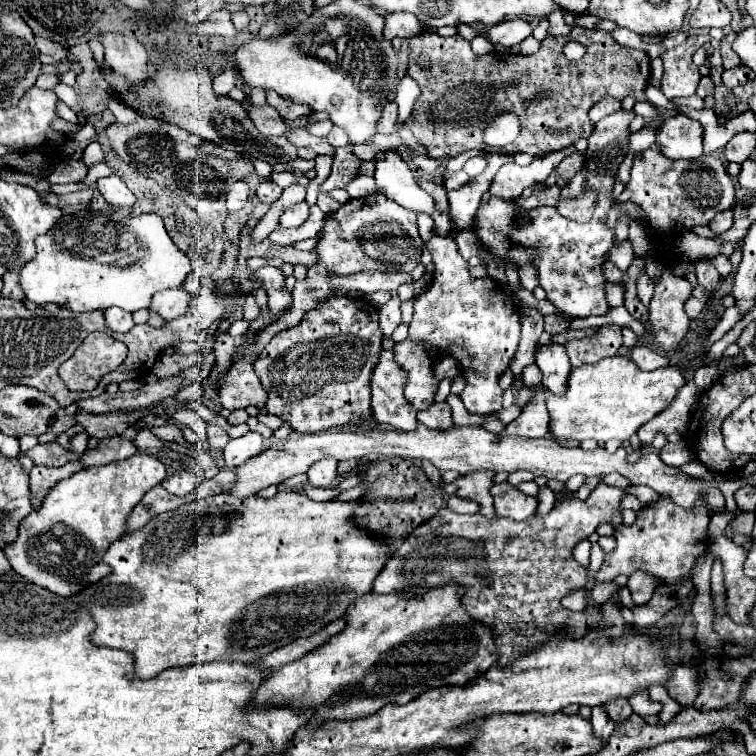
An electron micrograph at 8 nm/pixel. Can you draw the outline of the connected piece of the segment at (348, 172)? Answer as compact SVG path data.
M345 146L345 148L337 148L335 156L333 156L333 170L329 174L329 178L320 185L321 190L335 190L335 188L345 188L351 180L357 178L361 168L361 160L357 156L353 156L353 146Z

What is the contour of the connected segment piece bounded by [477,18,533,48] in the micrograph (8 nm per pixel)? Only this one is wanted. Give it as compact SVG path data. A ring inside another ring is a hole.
M523 18L499 22L499 26L495 26L495 28L477 26L477 30L487 30L491 42L493 42L493 44L503 44L505 48L517 46L521 40L525 40L525 38L533 32L531 22L529 22L529 20L523 20Z

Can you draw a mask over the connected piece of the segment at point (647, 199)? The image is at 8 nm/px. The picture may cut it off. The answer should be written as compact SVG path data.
M651 148L633 156L631 180L623 194L614 201L635 202L641 206L641 220L657 234L671 234L673 230L691 230L695 224L707 224L717 212L731 210L735 204L735 186L729 178L725 164L717 156L703 156L695 162L675 162L663 156L661 148Z

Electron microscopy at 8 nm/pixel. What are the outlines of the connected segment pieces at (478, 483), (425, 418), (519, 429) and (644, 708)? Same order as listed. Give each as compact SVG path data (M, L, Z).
M475 472L469 476L461 476L459 480L445 486L445 494L473 500L473 502L481 504L483 514L491 514L493 512L493 496L491 496L489 488L493 484L493 476L495 474L491 474L491 472Z
M433 404L429 410L421 410L417 414L417 420L435 430L447 430L447 426L453 426L449 404Z
M539 392L535 394L525 406L523 406L523 412L517 420L513 420L511 424L505 426L505 432L503 434L509 434L509 436L523 436L523 438L545 438L549 436L549 416L547 416L547 406L545 406L545 394Z
M645 690L635 692L635 694L629 698L629 704L631 704L633 712L639 714L647 724L657 724L657 722L659 722L657 716L659 716L659 712L663 710L663 704L649 700L649 694L647 694Z

